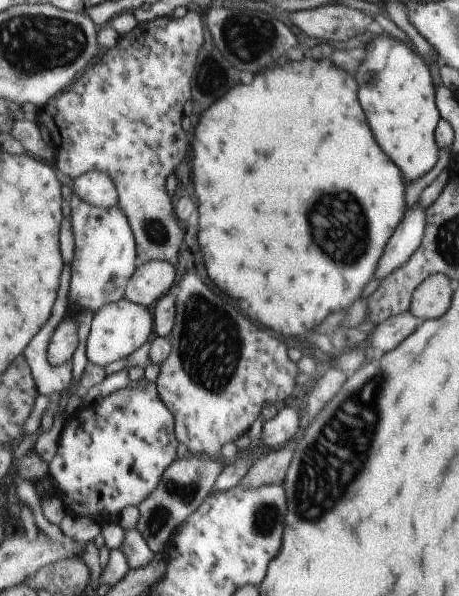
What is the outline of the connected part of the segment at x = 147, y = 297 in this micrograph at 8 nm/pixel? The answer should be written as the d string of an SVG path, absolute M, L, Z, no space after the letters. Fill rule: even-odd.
M168 260L141 263L127 285L126 298L152 309L161 297L174 291L176 277L176 266Z

